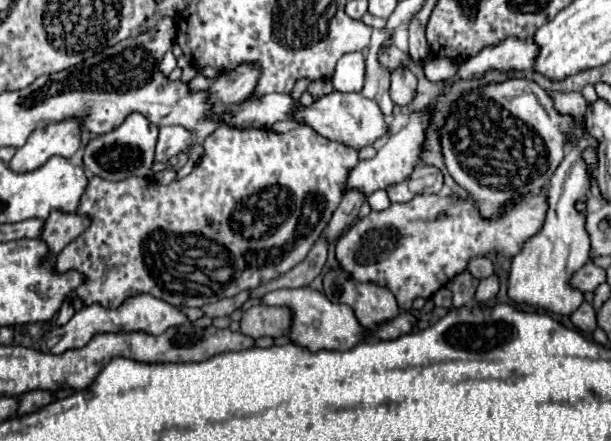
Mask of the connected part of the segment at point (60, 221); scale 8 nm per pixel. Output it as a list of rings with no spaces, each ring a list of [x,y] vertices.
[[[52,211],[44,221],[40,239],[48,245],[50,257],[56,257],[70,241],[74,241],[88,227],[88,219],[76,213]]]

